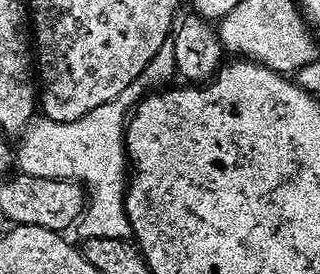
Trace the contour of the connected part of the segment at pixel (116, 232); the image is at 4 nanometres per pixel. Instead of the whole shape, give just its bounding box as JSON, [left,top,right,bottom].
[18,38,177,240]

